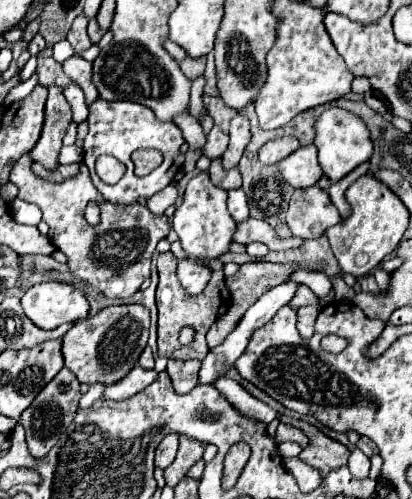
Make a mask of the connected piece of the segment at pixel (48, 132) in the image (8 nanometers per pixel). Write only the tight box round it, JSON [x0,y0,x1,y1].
[31,86,71,168]

